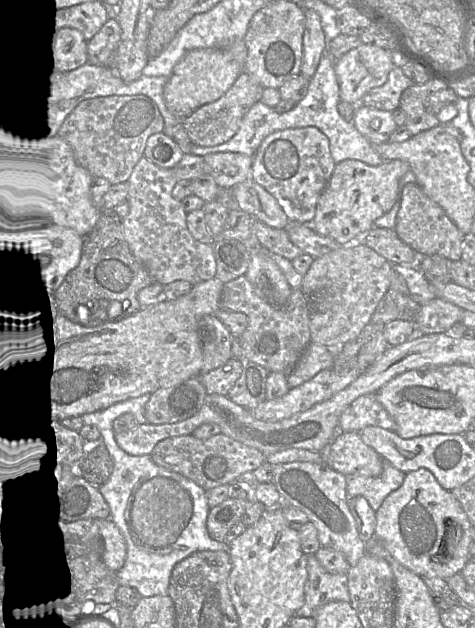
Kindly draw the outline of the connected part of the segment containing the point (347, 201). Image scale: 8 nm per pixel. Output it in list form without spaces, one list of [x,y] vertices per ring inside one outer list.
[[[352,159],[337,163],[318,200],[311,228],[340,246],[362,241],[374,222],[394,206],[399,181],[408,171],[410,166],[401,160],[383,161],[378,166]]]

